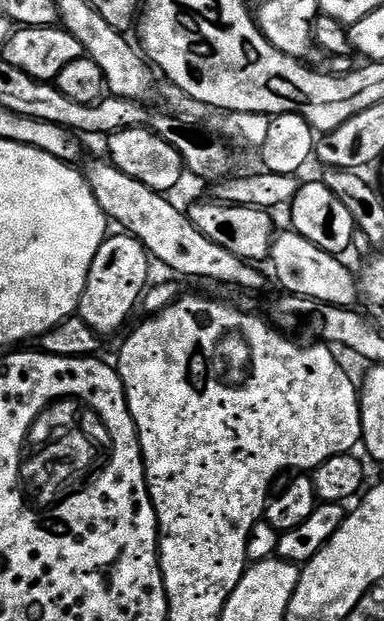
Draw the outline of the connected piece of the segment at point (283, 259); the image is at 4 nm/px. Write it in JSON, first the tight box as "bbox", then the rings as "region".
{"bbox":[270,228,361,308],"region":[[[288,228],[286,232],[277,233],[272,240],[272,252],[270,263],[276,278],[280,281],[280,290],[286,294],[297,294],[310,300],[318,300],[335,306],[349,308],[357,305],[361,297],[357,275],[351,274],[343,266],[337,255],[318,248],[318,244],[310,244],[306,236],[297,234],[295,230]]]}

